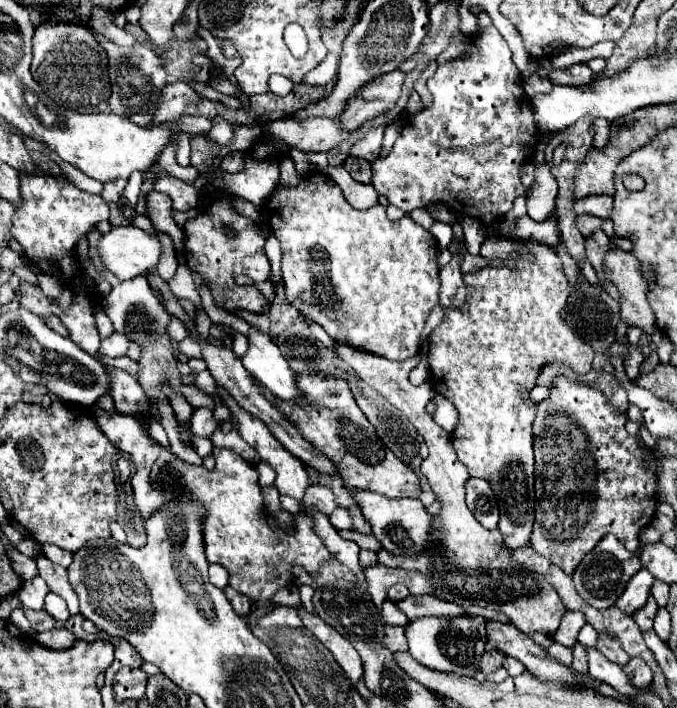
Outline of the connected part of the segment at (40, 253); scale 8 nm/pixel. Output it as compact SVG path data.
M19 175L21 203L15 207L11 219L11 235L23 247L25 257L39 267L45 275L59 275L71 281L79 273L79 263L75 259L77 241L89 233L99 221L109 219L109 207L99 195L89 195L77 189L67 179L55 179L49 175Z

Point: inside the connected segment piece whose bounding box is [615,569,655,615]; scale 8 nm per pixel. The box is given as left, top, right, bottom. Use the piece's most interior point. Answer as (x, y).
(636, 593)

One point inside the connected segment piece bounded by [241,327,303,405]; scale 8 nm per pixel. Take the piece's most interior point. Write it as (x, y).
(263, 360)

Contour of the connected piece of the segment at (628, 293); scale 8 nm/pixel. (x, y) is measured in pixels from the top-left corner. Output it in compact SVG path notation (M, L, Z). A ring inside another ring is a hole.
M609 249L607 259L603 259L603 271L619 291L621 321L645 333L657 331L655 315L645 299L647 283L639 271L639 261L627 251Z

